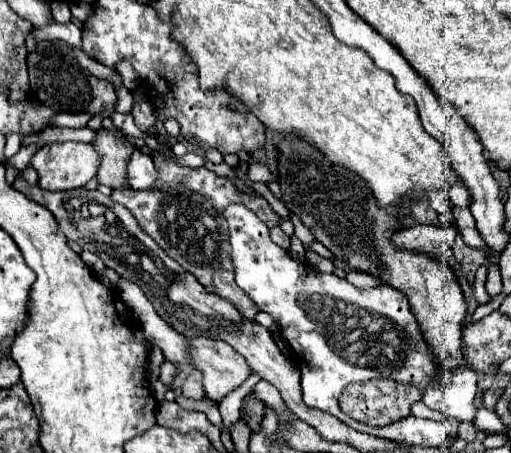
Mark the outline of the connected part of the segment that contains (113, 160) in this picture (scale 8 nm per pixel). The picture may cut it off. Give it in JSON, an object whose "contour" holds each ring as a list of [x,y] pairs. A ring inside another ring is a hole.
{"contour":[[[100,128],[92,144],[102,158],[102,164],[96,176],[98,182],[112,190],[130,188],[130,184],[126,184],[126,164],[130,162],[130,156],[136,150],[130,144],[130,140],[118,130],[106,132],[104,128]]]}

